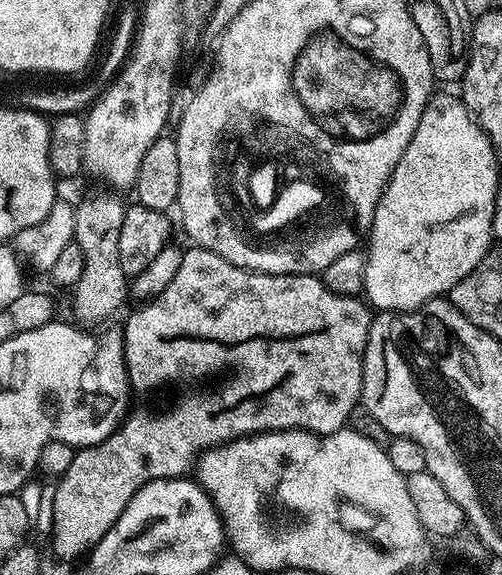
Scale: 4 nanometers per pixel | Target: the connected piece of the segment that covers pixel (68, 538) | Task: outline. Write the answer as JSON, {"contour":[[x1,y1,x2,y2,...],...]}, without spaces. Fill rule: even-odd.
{"contour":[[196,245,190,246,185,251,182,263,175,272,175,277,171,281,171,285,167,285,167,289,163,289,163,293,154,295,148,300,126,323,123,323,123,334,125,337,125,368,129,374,129,385,132,394,135,396,135,406,128,412,127,421,122,422,113,434,107,436,103,441,99,441,90,447,82,447,76,452,71,461,71,466,67,469,67,473,63,473,56,480,53,487,53,525,51,528,51,536,53,535,53,551,61,559,77,559,88,556,89,552,102,537,107,533,107,529,111,529,111,525,115,525,115,521,119,521,119,517,123,513,123,509,131,501,131,497,135,497,135,493,143,485,147,485,156,479,175,479,186,474,185,471,194,464,195,458,202,452,202,449,208,449,216,445,224,445,232,440,240,439,246,435,255,435,262,431,311,431,314,435,330,435,336,431,342,430,346,426,345,423,349,419,349,414,361,403,361,382,363,381,363,361,365,360,365,350,367,349,367,341,369,340,369,324,371,322,371,311,368,306,360,298,352,295,340,295,339,293,331,293,331,289,327,289,322,285,320,278,316,274,308,275,302,273,299,275,267,275,264,271,249,271,246,267,236,267,231,265,231,261,223,261,223,257,219,257,215,253,211,253,207,249]]}

